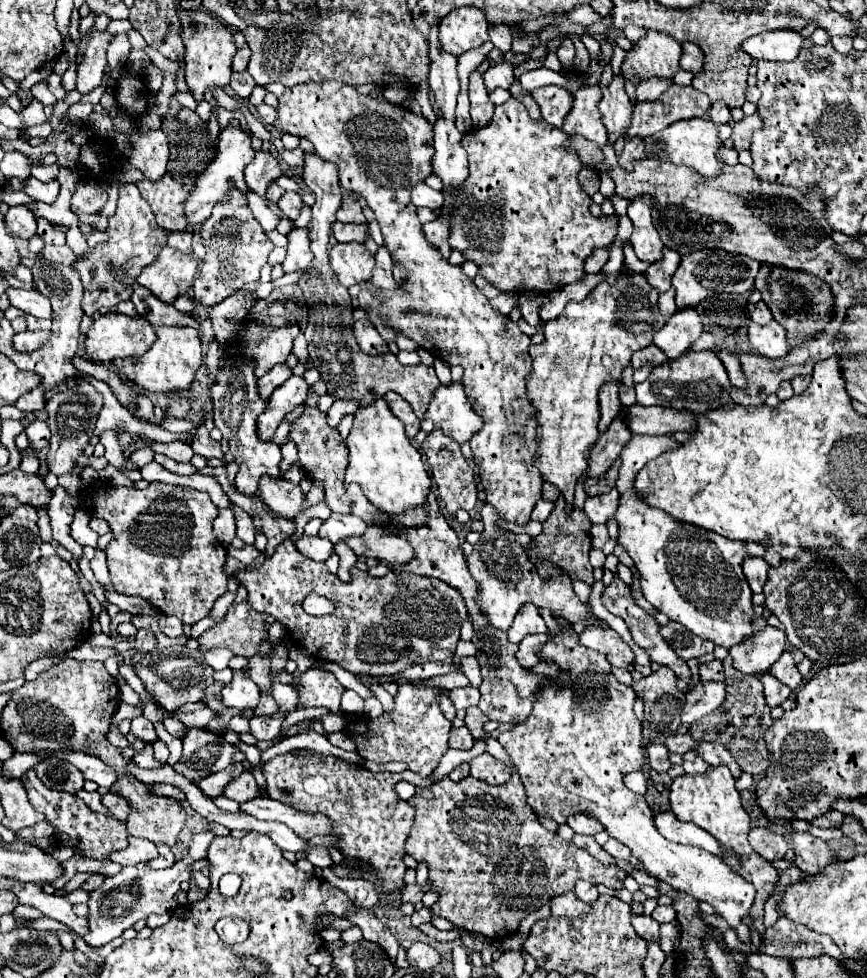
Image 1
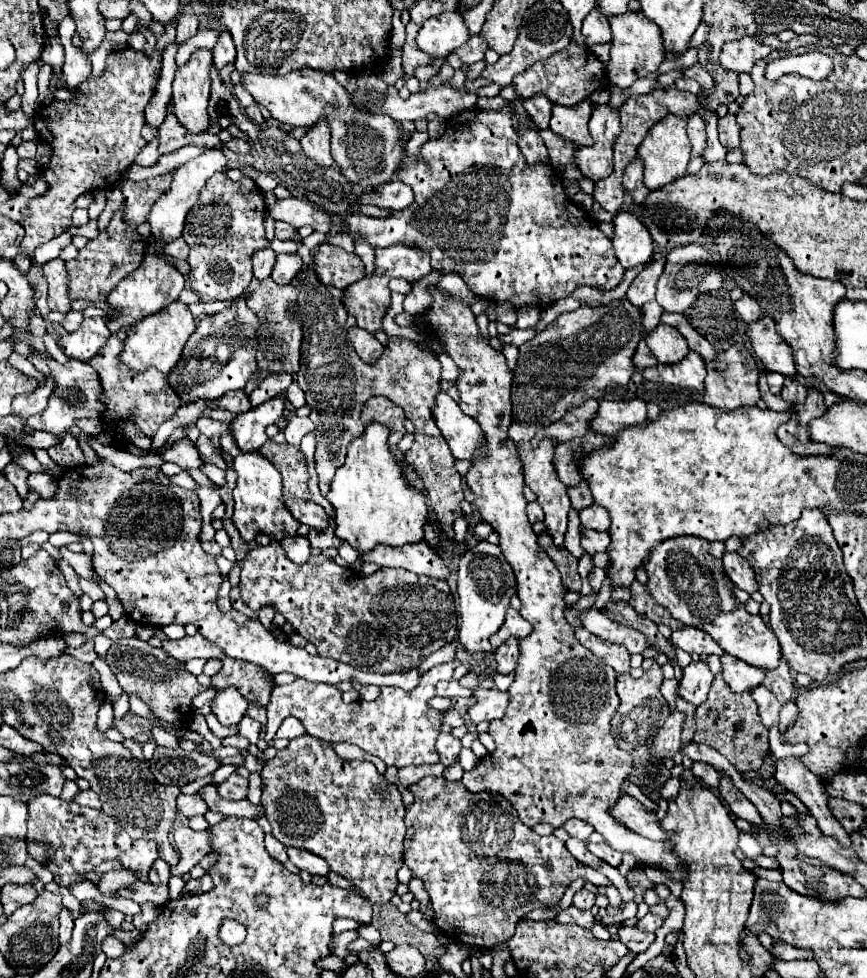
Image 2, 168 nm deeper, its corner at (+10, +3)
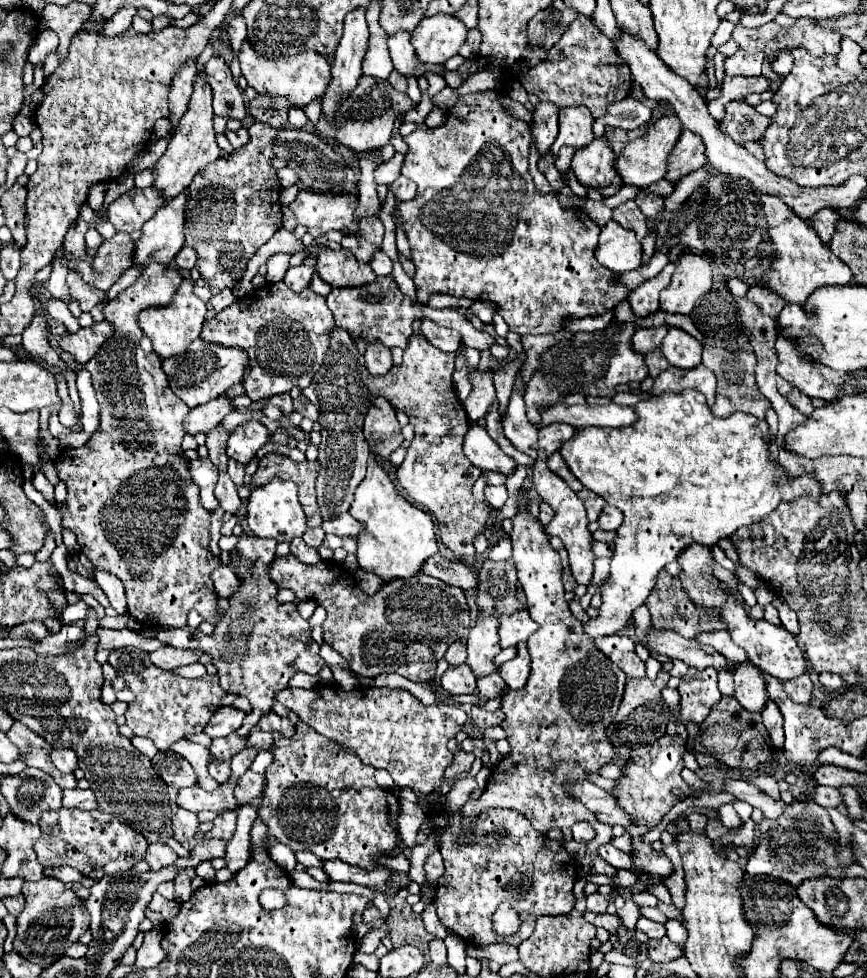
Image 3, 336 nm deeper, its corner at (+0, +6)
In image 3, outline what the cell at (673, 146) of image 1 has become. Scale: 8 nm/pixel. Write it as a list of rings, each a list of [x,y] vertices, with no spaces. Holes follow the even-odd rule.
[[[666,114],[666,116],[658,118],[654,124],[650,124],[646,128],[644,136],[628,142],[626,148],[616,156],[614,168],[616,168],[616,174],[620,176],[620,180],[624,184],[638,186],[638,188],[648,188],[652,182],[662,180],[662,176],[666,174],[666,158],[672,152],[674,144],[678,142],[680,132],[682,132],[682,124],[680,124],[678,116],[674,116],[674,114]]]

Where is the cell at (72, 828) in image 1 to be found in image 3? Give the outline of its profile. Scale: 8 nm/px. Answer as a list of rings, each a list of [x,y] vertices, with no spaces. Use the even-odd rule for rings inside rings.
[[[60,808],[48,810],[40,818],[42,840],[34,844],[38,862],[42,866],[72,866],[82,876],[100,880],[106,874],[118,874],[130,870],[138,860],[144,858],[148,850],[148,840],[134,832],[130,826],[118,822],[114,816],[102,810],[76,810]]]

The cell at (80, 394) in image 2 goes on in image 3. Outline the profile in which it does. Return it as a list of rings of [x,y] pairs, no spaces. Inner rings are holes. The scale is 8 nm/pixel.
[[[36,314],[34,316],[34,320],[30,322],[30,326],[24,330],[24,334],[22,334],[22,346],[28,350],[28,352],[32,352],[32,354],[36,354],[36,356],[40,356],[40,358],[44,358],[48,364],[52,364],[52,366],[58,366],[58,368],[62,368],[62,370],[70,370],[62,360],[60,360],[60,356],[50,348],[50,344],[48,344],[48,340],[46,340],[46,318],[42,316],[42,314]]]

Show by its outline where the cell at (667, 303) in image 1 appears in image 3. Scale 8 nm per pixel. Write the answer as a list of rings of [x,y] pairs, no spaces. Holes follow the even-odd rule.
[[[654,326],[654,328],[638,328],[632,336],[632,348],[640,354],[648,354],[654,348],[662,344],[662,338],[666,336],[666,326]]]

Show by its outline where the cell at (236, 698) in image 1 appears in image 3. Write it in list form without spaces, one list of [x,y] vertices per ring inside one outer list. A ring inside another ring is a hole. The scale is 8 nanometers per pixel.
[[[222,706],[218,712],[214,712],[214,716],[210,718],[210,722],[206,724],[204,732],[210,738],[218,738],[218,736],[228,736],[232,732],[236,732],[244,720],[244,712],[232,708],[232,706]]]

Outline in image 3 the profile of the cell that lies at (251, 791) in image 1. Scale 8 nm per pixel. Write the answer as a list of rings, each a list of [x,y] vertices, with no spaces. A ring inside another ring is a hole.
[[[248,770],[244,776],[238,778],[236,788],[234,788],[234,796],[238,800],[238,806],[250,804],[256,796],[262,794],[262,790],[264,790],[264,776]]]

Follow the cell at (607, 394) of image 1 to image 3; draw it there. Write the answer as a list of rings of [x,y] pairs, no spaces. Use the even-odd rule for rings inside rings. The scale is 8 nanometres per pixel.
[[[548,424],[538,430],[538,442],[534,444],[534,450],[544,450],[548,456],[552,456],[564,440],[576,434],[576,428],[570,424]]]

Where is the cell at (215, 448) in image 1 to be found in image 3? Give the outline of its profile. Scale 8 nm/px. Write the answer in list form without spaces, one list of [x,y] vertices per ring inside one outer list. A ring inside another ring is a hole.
[[[230,460],[230,464],[228,464],[228,476],[232,478],[232,482],[236,484],[236,486],[242,486],[242,482],[244,482],[244,466],[242,464],[238,464],[238,462],[234,462],[234,460]]]

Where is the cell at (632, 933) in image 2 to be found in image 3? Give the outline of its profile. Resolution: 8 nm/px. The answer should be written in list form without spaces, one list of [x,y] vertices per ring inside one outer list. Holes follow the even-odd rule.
[[[664,936],[662,940],[650,940],[648,952],[650,952],[652,962],[670,962],[670,960],[684,956],[684,950],[678,944],[670,942],[668,936]]]

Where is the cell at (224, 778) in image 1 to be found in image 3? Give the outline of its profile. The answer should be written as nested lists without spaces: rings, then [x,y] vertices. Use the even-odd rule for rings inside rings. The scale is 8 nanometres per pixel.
[[[178,810],[172,818],[172,836],[178,842],[188,842],[194,840],[198,834],[198,818],[194,812],[186,812],[186,810]]]

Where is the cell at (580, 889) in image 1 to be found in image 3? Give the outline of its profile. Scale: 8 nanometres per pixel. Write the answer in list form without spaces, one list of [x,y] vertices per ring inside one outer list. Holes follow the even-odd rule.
[[[590,894],[590,896],[586,896],[586,900],[588,900],[588,910],[590,912],[594,912],[594,914],[604,914],[606,912],[606,906],[608,906],[606,896]]]

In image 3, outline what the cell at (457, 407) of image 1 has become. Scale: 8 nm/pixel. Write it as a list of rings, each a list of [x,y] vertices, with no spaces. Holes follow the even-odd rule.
[[[474,422],[470,424],[464,440],[464,454],[476,468],[484,472],[498,472],[510,476],[516,468],[516,462],[510,456],[506,456],[498,448],[498,444],[488,436],[488,432]]]

